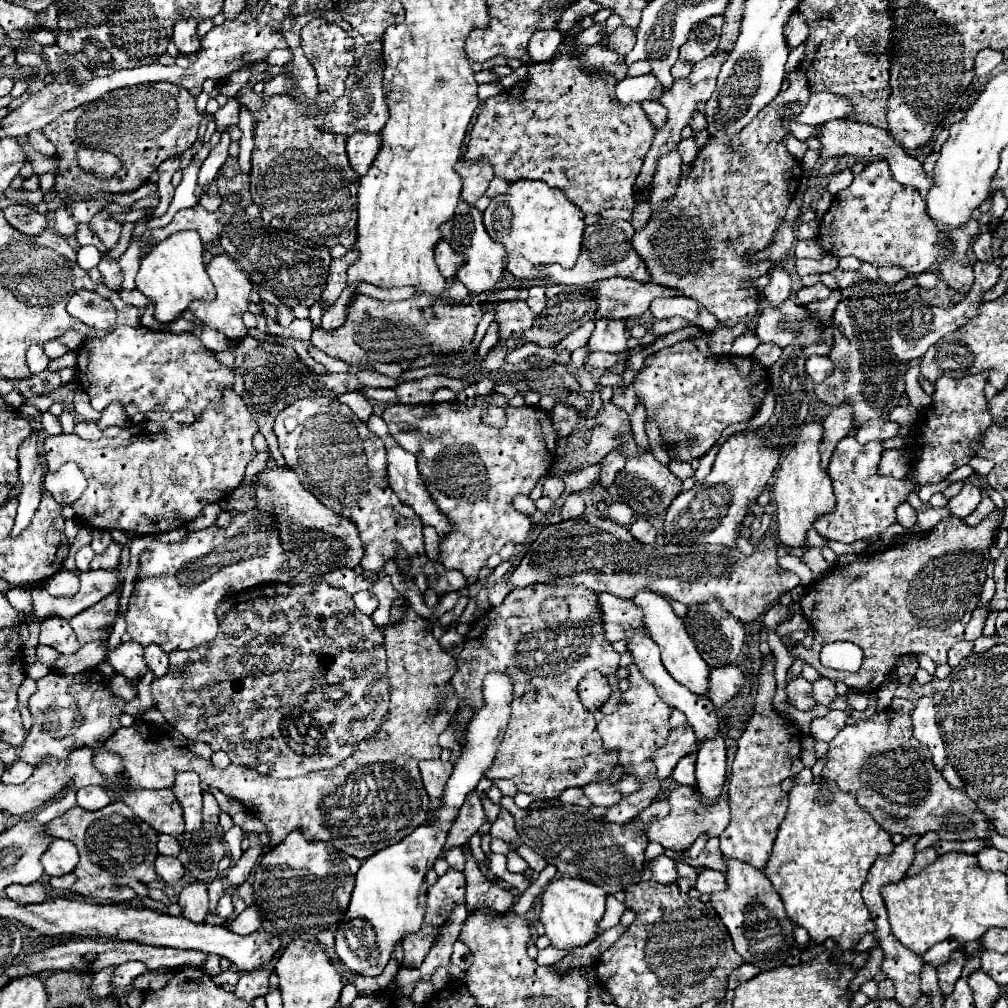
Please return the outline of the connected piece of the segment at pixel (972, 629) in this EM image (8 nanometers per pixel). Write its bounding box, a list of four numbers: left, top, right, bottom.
[965,603,989,641]

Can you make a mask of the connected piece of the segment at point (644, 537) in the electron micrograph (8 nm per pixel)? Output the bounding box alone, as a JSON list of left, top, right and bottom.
[629,519,657,543]

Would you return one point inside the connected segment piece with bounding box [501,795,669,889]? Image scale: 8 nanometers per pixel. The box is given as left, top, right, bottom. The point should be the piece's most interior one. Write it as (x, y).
(566, 836)

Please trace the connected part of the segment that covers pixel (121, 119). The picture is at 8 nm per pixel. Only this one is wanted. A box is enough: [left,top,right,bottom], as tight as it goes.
[43,83,201,199]

